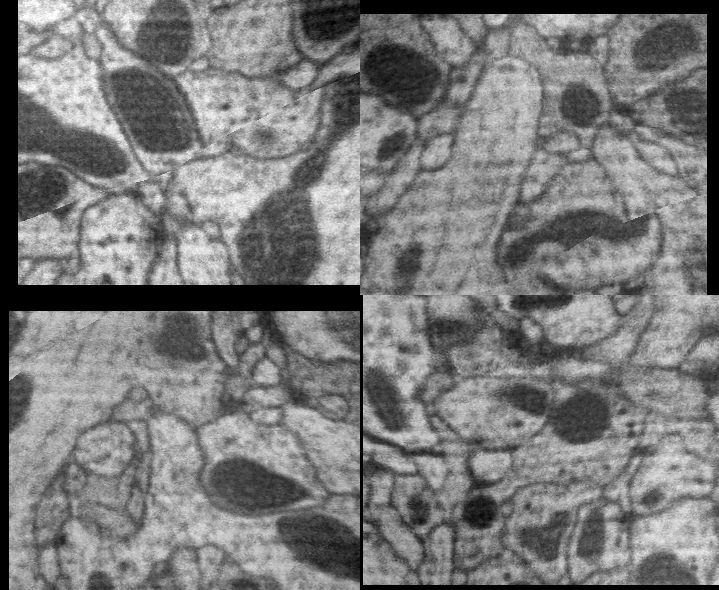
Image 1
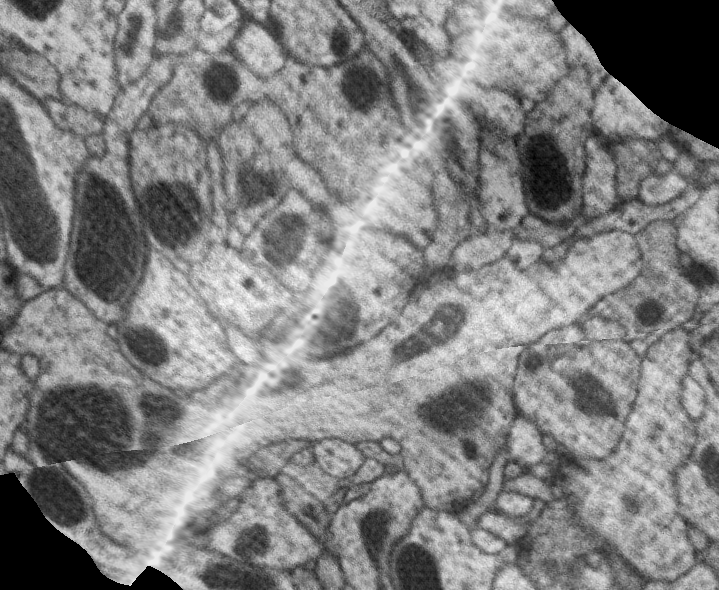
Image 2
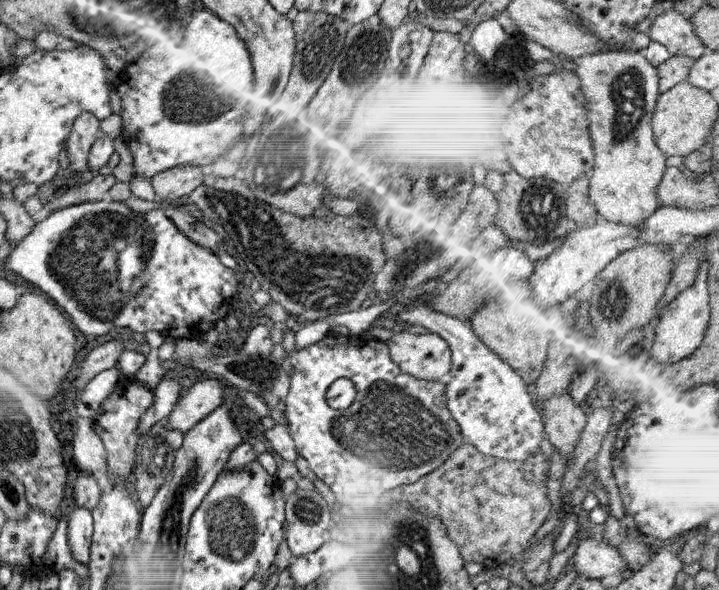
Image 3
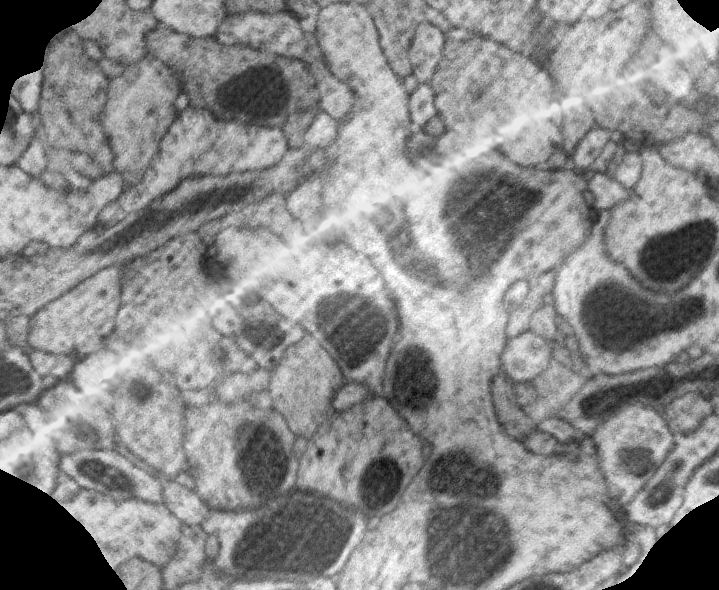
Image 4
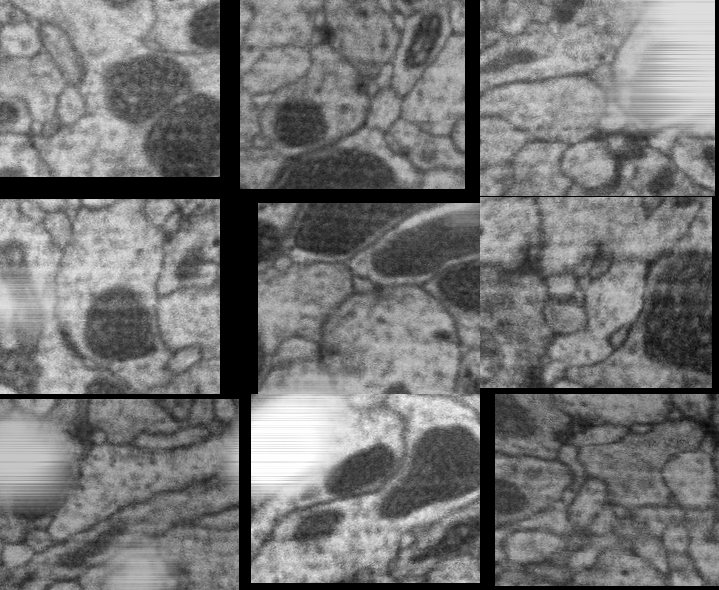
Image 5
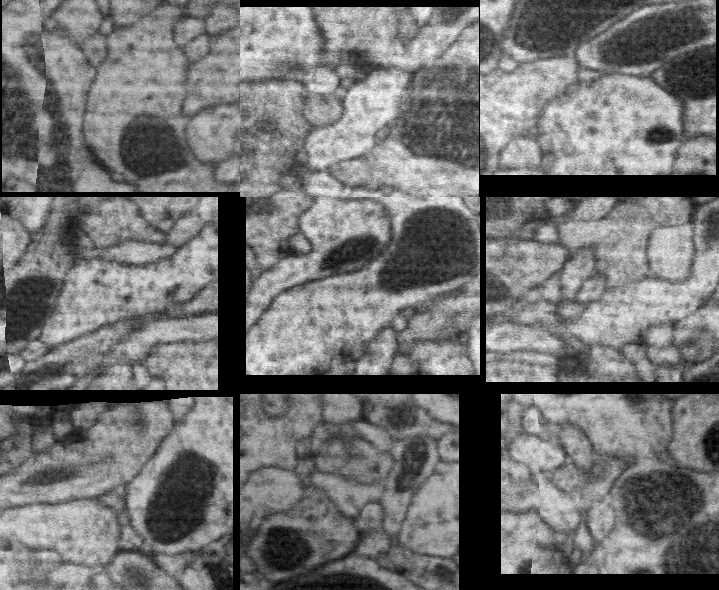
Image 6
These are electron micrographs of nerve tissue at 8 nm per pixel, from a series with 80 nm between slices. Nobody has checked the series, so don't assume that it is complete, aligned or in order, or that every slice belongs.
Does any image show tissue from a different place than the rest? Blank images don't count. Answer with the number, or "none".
3

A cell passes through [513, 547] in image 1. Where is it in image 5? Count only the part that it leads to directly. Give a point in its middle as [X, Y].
[283, 16]

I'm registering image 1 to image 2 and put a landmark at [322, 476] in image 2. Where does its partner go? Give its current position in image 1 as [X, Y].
[106, 481]

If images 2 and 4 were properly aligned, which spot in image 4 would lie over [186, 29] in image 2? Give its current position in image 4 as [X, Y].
[91, 420]

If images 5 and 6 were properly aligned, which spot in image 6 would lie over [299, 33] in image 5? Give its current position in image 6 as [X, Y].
[282, 457]

